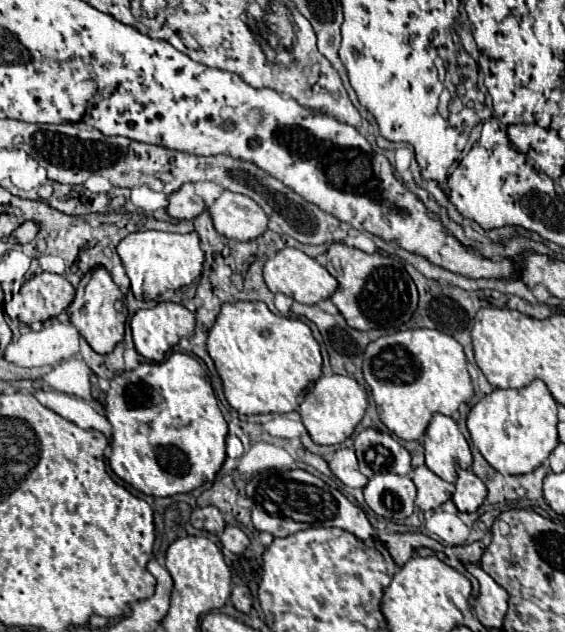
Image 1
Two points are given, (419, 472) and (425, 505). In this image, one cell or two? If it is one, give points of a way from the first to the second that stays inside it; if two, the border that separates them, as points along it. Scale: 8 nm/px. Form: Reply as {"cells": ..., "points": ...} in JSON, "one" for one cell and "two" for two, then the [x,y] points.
{"cells":"one","points":[[424,489]]}

